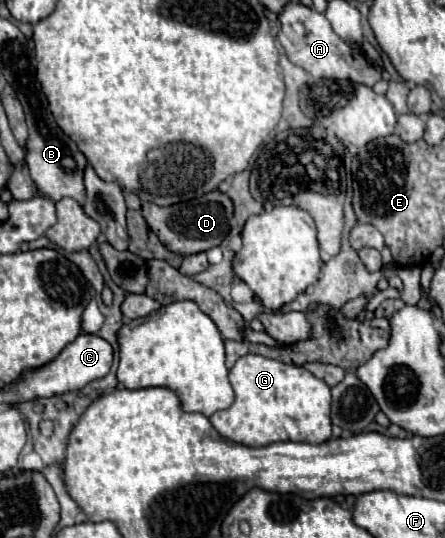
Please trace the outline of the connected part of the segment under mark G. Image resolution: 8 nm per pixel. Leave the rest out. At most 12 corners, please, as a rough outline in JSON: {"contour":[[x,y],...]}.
{"contour":[[241,356],[235,402],[209,420],[267,446],[331,438],[331,388],[297,364]]}

